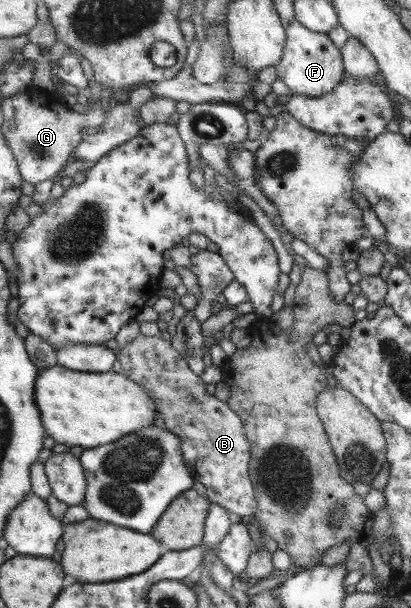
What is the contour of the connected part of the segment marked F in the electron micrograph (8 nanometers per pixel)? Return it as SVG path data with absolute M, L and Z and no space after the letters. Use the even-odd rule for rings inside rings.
M295 19L287 27L287 46L283 61L276 65L276 73L284 80L294 95L322 98L341 85L347 76L343 52L330 40L327 33L312 31Z

